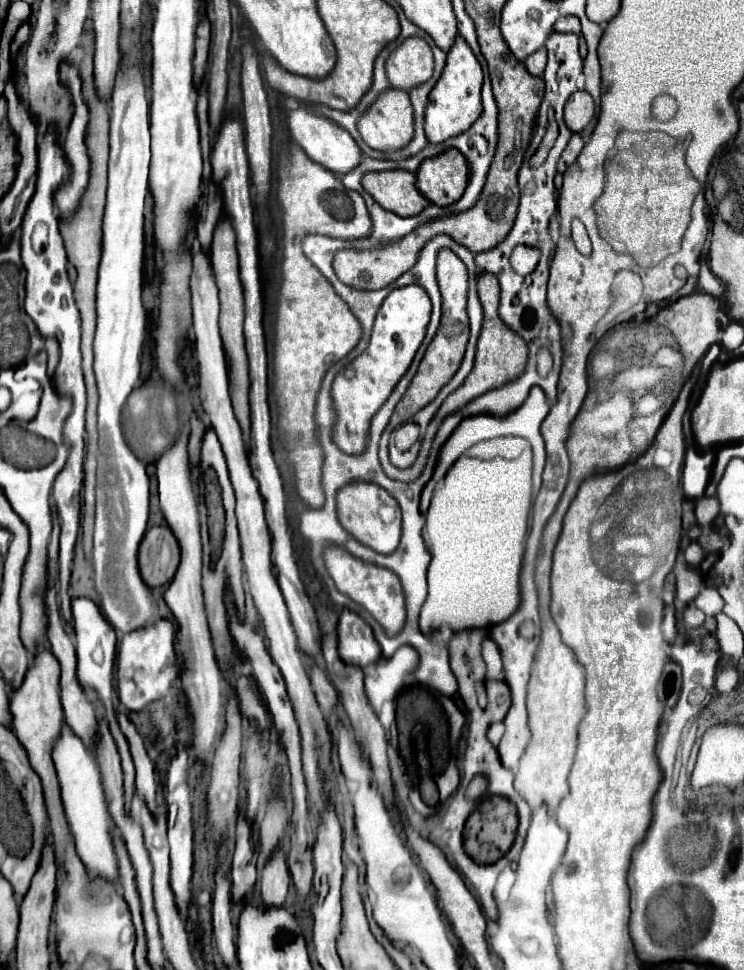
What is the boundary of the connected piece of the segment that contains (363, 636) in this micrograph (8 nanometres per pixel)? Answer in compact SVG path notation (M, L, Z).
M341 609L337 619L337 647L345 663L361 669L381 661L381 647L373 629L349 609Z

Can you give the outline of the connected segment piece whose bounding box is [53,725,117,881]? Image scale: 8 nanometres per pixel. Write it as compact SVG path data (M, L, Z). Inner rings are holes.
M63 725L61 737L55 743L53 761L57 769L57 779L61 785L61 799L63 799L67 823L75 839L77 855L85 863L87 873L91 877L99 875L107 881L117 881L117 859L115 859L115 849L111 843L113 819L107 811L107 799L105 799L97 761L87 751L83 741L77 735L73 735L73 731L67 725Z

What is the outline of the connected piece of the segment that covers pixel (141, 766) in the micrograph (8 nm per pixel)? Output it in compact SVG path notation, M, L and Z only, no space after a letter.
M119 723L123 735L127 737L131 757L135 761L135 771L137 771L137 791L145 799L145 803L151 807L151 811L157 811L155 803L155 791L157 791L157 781L155 781L155 767L151 759L147 757L145 745L141 743L141 735L137 733L133 723Z

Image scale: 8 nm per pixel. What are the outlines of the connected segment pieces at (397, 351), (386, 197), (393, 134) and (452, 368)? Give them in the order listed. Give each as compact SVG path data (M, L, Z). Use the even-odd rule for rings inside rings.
M407 285L401 289L393 289L385 297L375 317L373 333L371 333L367 349L349 365L353 375L347 379L345 373L339 371L333 379L333 387L331 387L331 399L335 407L333 443L341 451L355 455L365 449L369 421L377 413L377 409L385 403L385 399L391 395L397 381L409 369L413 355L417 353L425 337L429 317L431 317L431 301L421 287Z
M369 171L361 185L383 209L397 215L415 215L429 203L415 187L415 173L409 171Z
M397 87L385 89L375 99L375 103L359 117L357 129L363 137L363 141L373 149L395 151L395 149L405 147L405 143L409 143L409 139L413 137L413 107L409 103L409 93L405 93Z
M441 249L437 253L437 283L439 283L439 291L441 291L441 299L443 299L443 309L441 309L441 325L439 325L439 331L437 335L433 337L433 341L429 343L421 363L419 363L419 369L413 377L413 381L409 383L409 389L405 391L405 395L401 397L401 401L397 403L395 411L393 411L393 417L387 425L387 429L383 431L381 435L381 443L379 443L379 461L383 465L383 471L391 477L391 479L397 479L397 481L413 481L419 477L423 465L425 465L425 459L427 459L427 449L421 445L419 449L419 455L413 463L413 467L409 469L399 469L395 465L391 465L389 461L389 453L387 453L387 439L389 439L389 433L393 427L405 423L413 413L417 413L421 407L425 407L427 403L431 403L437 393L441 391L441 387L445 383L449 383L449 379L455 375L457 367L461 365L461 359L463 359L463 353L465 353L465 347L467 347L467 341L469 341L469 321L467 321L467 311L465 311L465 297L467 297L467 271L465 271L465 265L461 259L457 259L457 255L453 255L453 251L449 249Z

